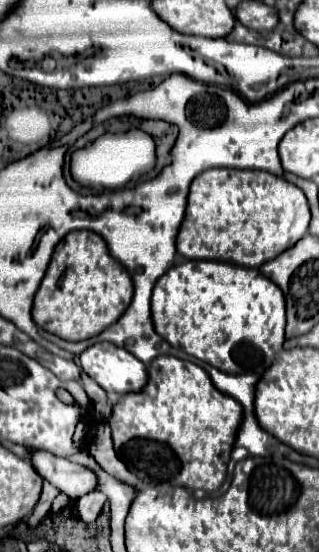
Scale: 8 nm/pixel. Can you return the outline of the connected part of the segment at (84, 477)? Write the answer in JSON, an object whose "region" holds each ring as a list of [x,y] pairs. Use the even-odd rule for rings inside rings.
{"region":[[[31,450],[31,454],[33,454],[33,462],[31,462],[33,468],[53,486],[65,492],[69,498],[77,500],[83,494],[99,488],[97,474],[87,466],[75,464],[67,458],[47,454],[43,450]]]}

